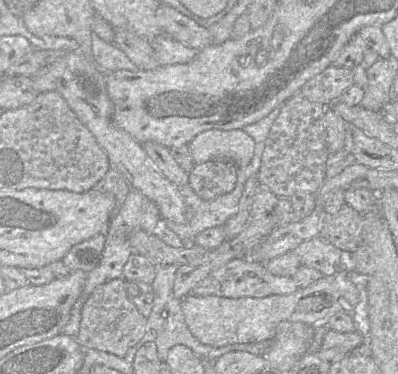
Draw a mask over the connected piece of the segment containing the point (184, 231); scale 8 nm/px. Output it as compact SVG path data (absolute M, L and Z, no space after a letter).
M254 155L254 159L246 167L237 168L237 182L233 190L215 199L204 200L200 198L190 186L182 188L182 193L191 212L191 218L186 224L165 222L167 227L175 232L186 244L203 230L223 226L236 212L245 182L250 177L257 177L262 156Z

